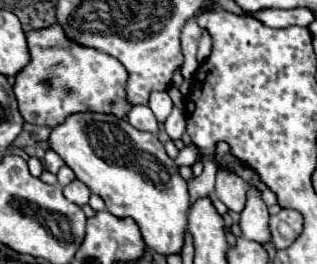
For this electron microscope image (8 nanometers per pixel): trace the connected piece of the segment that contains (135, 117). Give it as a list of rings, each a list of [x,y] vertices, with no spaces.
[[[135,105],[131,107],[129,115],[127,115],[129,123],[139,129],[139,131],[149,131],[149,133],[157,133],[157,119],[153,115],[153,111],[145,105]]]

